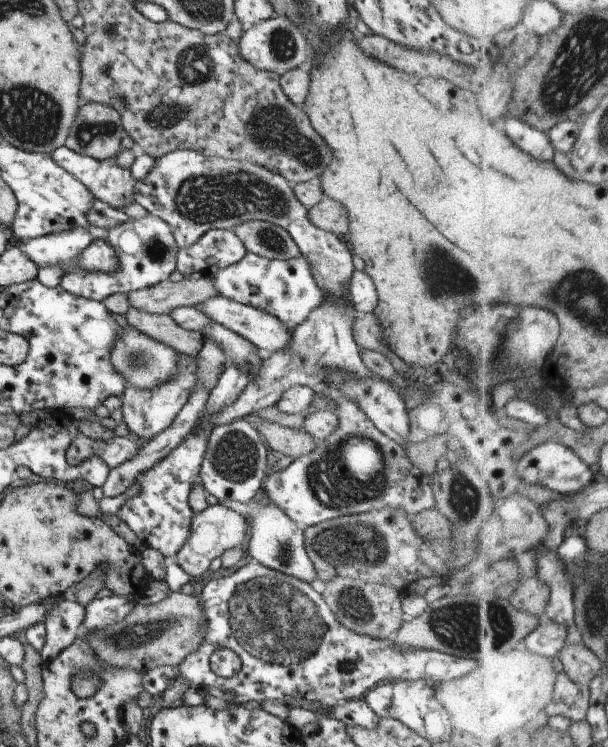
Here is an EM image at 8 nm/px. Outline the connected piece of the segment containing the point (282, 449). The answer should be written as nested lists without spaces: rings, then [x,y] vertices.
[[[262,420],[256,424],[255,428],[263,442],[269,444],[273,450],[290,456],[292,458],[305,456],[308,452],[312,452],[312,448],[316,448],[314,441],[303,429],[297,430],[296,427],[288,428],[281,424],[271,423],[268,420]]]

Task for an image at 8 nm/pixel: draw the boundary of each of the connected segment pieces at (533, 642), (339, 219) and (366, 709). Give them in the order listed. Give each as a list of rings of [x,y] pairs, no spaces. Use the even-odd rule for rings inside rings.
[[[544,618],[540,628],[528,636],[522,646],[535,654],[554,659],[559,657],[562,650],[566,648],[569,631],[570,629],[566,626]]]
[[[323,197],[318,204],[308,209],[308,220],[324,230],[345,239],[349,232],[349,220],[346,208],[328,197]]]
[[[360,698],[341,702],[334,708],[330,707],[328,716],[342,720],[347,726],[360,726],[368,730],[376,730],[380,720],[367,702]]]

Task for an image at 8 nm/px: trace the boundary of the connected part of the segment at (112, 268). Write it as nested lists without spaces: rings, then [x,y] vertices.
[[[92,240],[92,244],[88,244],[74,258],[74,264],[86,272],[110,274],[110,272],[116,272],[118,268],[118,256],[116,256],[116,250],[108,242]]]

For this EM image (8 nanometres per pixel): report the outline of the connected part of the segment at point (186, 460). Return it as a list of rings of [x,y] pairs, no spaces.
[[[228,363],[218,384],[212,388],[196,427],[168,456],[164,456],[150,470],[136,478],[134,485],[140,486],[140,492],[122,504],[117,516],[136,534],[143,547],[158,550],[162,556],[172,558],[188,539],[190,524],[195,514],[188,504],[189,495],[199,478],[208,440],[214,428],[214,418],[222,412],[222,408],[228,408],[248,384],[248,372],[236,364]]]

